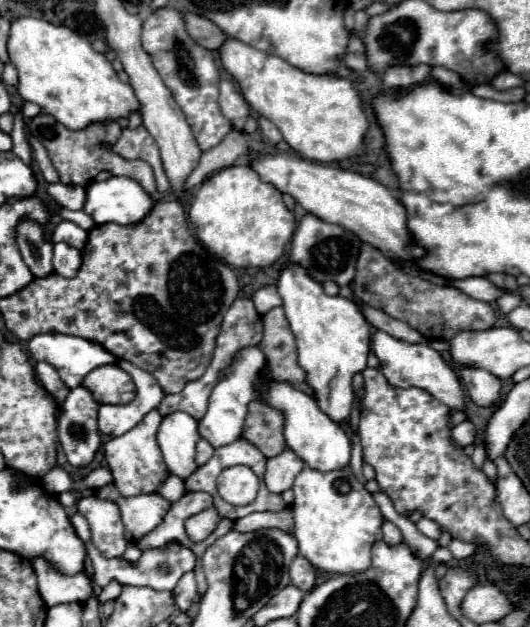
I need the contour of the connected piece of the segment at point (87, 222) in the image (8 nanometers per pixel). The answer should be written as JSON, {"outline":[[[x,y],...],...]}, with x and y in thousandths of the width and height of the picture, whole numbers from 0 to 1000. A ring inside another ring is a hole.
{"outline":[[[117,333],[117,337],[113,337],[113,346],[117,346],[117,349],[128,349],[128,352],[140,352],[143,359],[151,359],[151,362],[155,362],[155,365],[162,365],[162,368],[166,368],[166,365],[174,365],[174,362],[181,359],[181,356],[177,356],[177,349],[174,349],[162,337],[155,337],[155,333],[151,333],[151,337]]]}

